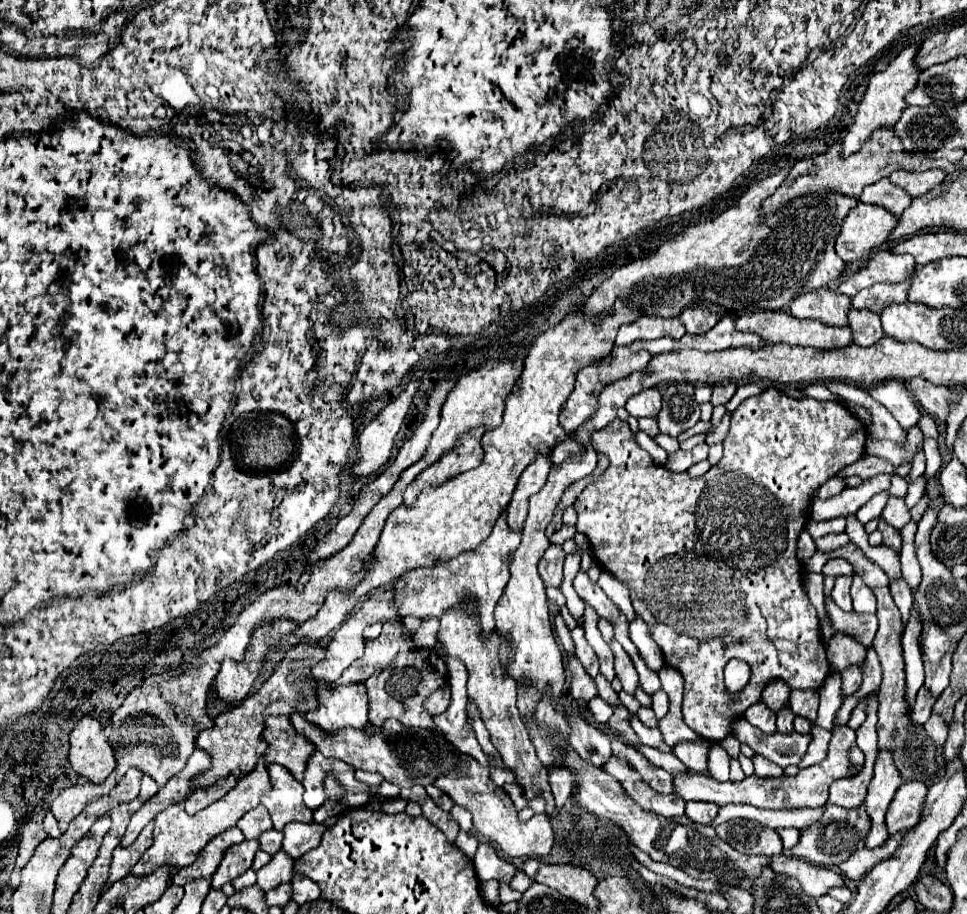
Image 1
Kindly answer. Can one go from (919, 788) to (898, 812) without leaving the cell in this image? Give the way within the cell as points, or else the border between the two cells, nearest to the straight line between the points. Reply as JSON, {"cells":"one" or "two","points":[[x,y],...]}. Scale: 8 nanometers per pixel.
{"cells":"one","points":[[905,798]]}

